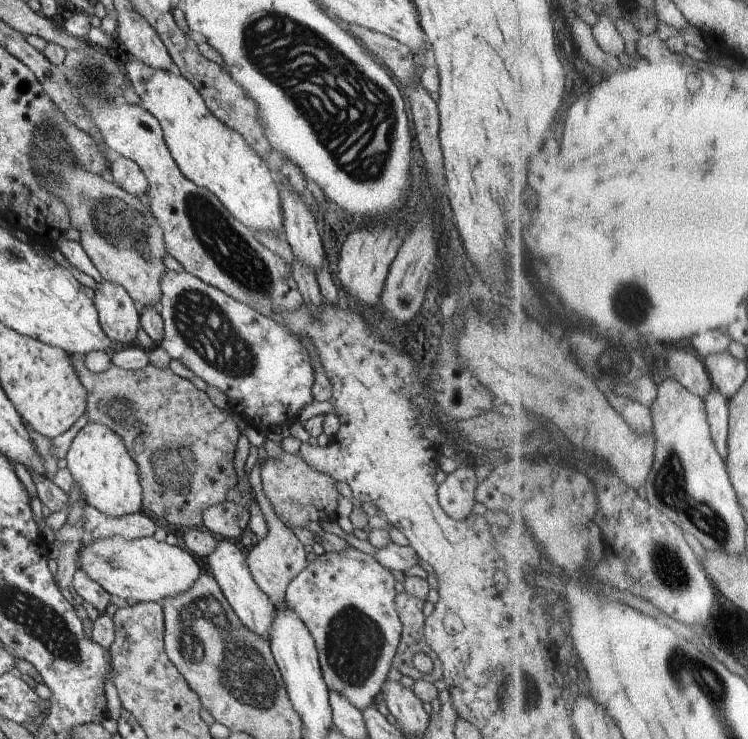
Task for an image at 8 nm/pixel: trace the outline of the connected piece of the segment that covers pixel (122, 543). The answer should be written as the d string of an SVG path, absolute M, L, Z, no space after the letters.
M121 536L87 540L78 555L78 567L106 592L124 600L161 603L166 598L175 598L188 592L194 581L200 578L202 569L188 551L154 537L126 540Z

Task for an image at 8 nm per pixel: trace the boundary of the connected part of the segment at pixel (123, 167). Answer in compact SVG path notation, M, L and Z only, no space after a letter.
M121 156L111 163L111 174L113 175L112 181L122 190L136 196L146 193L148 188L147 178L144 176L142 168L134 160Z

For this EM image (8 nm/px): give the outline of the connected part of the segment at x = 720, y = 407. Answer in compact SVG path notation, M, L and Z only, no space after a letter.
M719 388L714 390L707 398L714 438L717 440L722 456L725 456L727 461L730 460L731 455L731 399Z

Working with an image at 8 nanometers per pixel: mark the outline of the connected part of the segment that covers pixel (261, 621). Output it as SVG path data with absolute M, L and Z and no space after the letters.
M218 539L214 552L210 552L210 556L206 560L208 560L208 566L210 566L213 577L222 590L222 594L226 596L226 600L234 608L234 612L236 612L240 622L250 632L258 634L258 637L262 636L264 640L269 640L270 628L272 628L274 619L277 616L277 609L270 602L268 596L264 594L263 590L258 588L258 584L254 582L246 558L248 558L246 549L237 541Z

